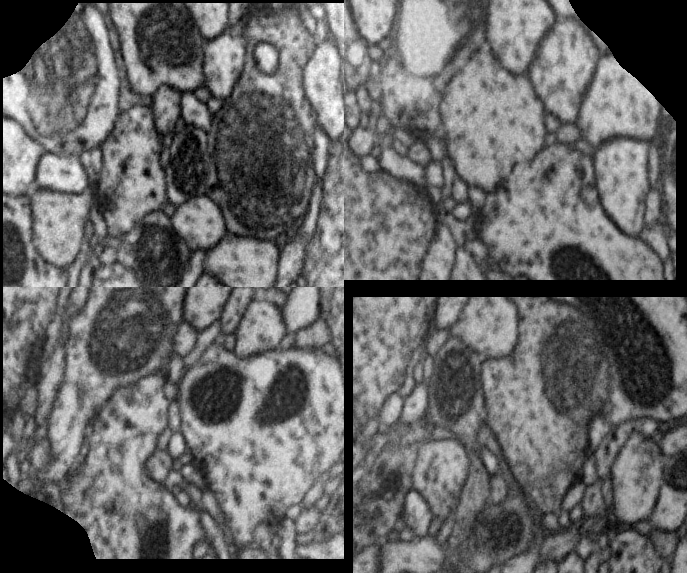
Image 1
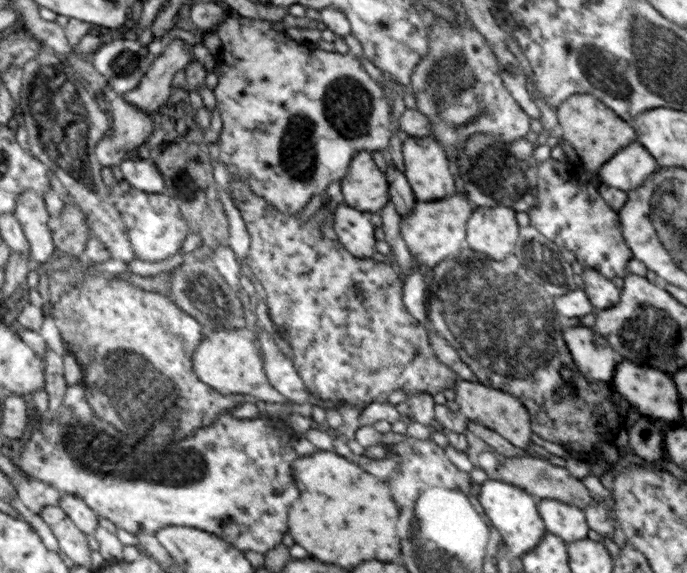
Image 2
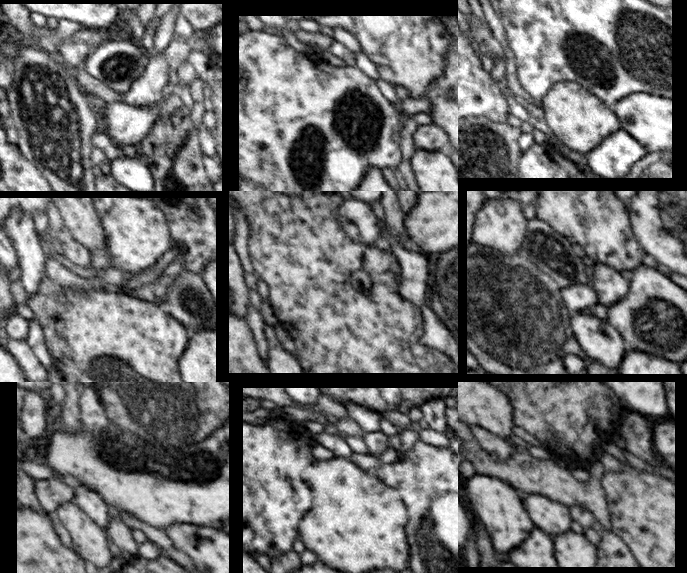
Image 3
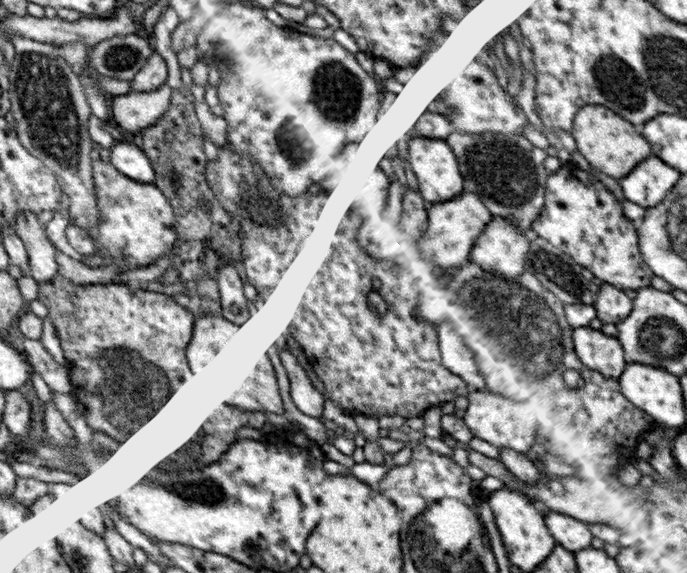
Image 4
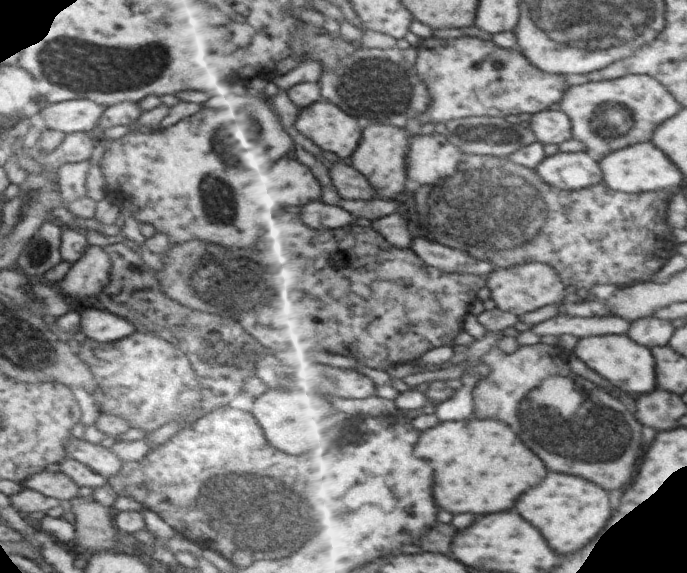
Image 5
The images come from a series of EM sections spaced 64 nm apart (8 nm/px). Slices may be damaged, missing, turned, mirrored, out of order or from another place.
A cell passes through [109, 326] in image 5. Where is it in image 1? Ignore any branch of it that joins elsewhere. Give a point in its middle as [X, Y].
[418, 515]

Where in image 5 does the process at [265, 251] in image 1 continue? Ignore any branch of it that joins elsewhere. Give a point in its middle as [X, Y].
[381, 156]

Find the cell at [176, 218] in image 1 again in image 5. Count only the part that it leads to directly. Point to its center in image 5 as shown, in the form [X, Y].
[432, 158]

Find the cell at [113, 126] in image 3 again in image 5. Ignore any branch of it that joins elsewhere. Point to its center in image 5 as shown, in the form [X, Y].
[91, 272]

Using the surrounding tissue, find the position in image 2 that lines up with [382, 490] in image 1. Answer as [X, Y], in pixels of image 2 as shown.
[185, 172]

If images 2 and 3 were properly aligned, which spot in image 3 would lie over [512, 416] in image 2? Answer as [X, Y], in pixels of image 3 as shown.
[499, 410]

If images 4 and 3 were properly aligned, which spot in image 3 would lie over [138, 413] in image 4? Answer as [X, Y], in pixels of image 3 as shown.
[161, 417]

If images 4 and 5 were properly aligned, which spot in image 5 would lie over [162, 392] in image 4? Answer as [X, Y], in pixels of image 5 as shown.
[277, 490]

